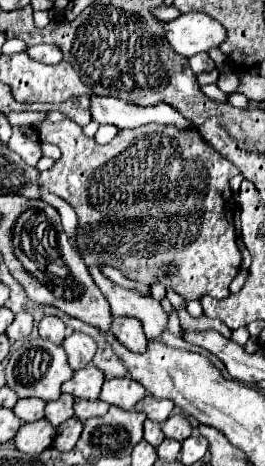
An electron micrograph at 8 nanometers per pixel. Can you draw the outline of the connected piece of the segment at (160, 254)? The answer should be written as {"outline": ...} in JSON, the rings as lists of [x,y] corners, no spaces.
{"outline":[[[49,111],[46,118],[40,125],[40,139],[42,142],[53,143],[61,149],[61,159],[55,161],[55,165],[49,171],[41,173],[41,187],[45,187],[49,193],[55,193],[57,197],[65,199],[77,213],[77,251],[81,257],[91,257],[93,263],[97,265],[109,265],[119,269],[127,279],[143,283],[143,285],[151,285],[151,283],[161,283],[163,287],[173,287],[186,303],[193,299],[201,299],[203,295],[211,295],[215,299],[223,299],[225,295],[229,295],[229,283],[237,277],[239,267],[241,267],[241,251],[237,249],[235,243],[235,227],[233,227],[233,209],[235,209],[235,201],[233,201],[233,193],[229,187],[229,179],[233,175],[239,175],[239,169],[225,159],[223,155],[219,155],[209,143],[203,141],[203,137],[195,131],[195,129],[179,129],[175,125],[159,125],[159,123],[149,123],[143,125],[135,131],[119,131],[117,137],[109,143],[109,145],[99,145],[95,139],[85,137],[83,129],[71,121],[69,117],[65,117],[59,111]]]}

